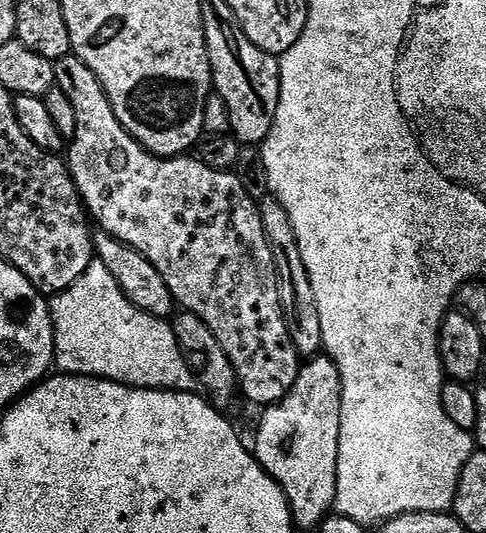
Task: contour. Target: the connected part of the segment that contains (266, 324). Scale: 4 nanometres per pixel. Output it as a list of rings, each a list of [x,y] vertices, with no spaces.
[[[71,53],[59,58],[54,63],[54,76],[56,86],[62,88],[62,92],[66,92],[70,104],[74,107],[74,117],[78,119],[78,124],[74,124],[74,136],[67,143],[66,165],[72,174],[76,191],[80,193],[80,201],[83,202],[91,221],[95,225],[97,222],[100,225],[99,229],[110,235],[111,238],[116,238],[122,244],[142,252],[142,256],[146,256],[146,260],[150,260],[150,264],[154,264],[154,268],[158,268],[162,280],[166,280],[166,288],[170,288],[175,305],[183,308],[187,313],[198,316],[198,320],[202,320],[202,324],[206,324],[206,328],[210,328],[210,332],[214,332],[214,340],[218,340],[218,344],[222,344],[222,348],[230,360],[232,370],[238,379],[238,390],[241,395],[245,394],[257,408],[272,406],[275,402],[280,402],[282,396],[286,396],[286,392],[290,392],[300,371],[302,358],[297,354],[294,344],[290,340],[290,332],[286,328],[286,320],[278,300],[274,256],[270,252],[270,244],[266,240],[266,232],[262,228],[262,216],[257,199],[250,197],[246,188],[242,188],[242,180],[238,180],[235,172],[206,168],[206,164],[202,164],[194,156],[160,158],[157,154],[152,154],[144,149],[140,143],[135,142],[126,132],[126,128],[122,128],[118,116],[114,116],[114,108],[110,108],[110,100],[98,80],[98,76],[94,72],[90,72],[90,68],[86,68],[86,64],[76,54]]]

